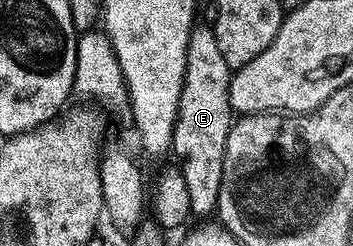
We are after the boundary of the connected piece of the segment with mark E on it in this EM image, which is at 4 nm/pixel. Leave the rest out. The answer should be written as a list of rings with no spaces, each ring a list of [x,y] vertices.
[[[196,27],[187,47],[187,70],[179,103],[179,118],[175,123],[172,142],[174,155],[179,155],[185,186],[189,186],[191,211],[196,217],[207,216],[219,206],[221,174],[225,162],[225,146],[231,133],[231,78],[233,70],[225,62],[210,27]]]

